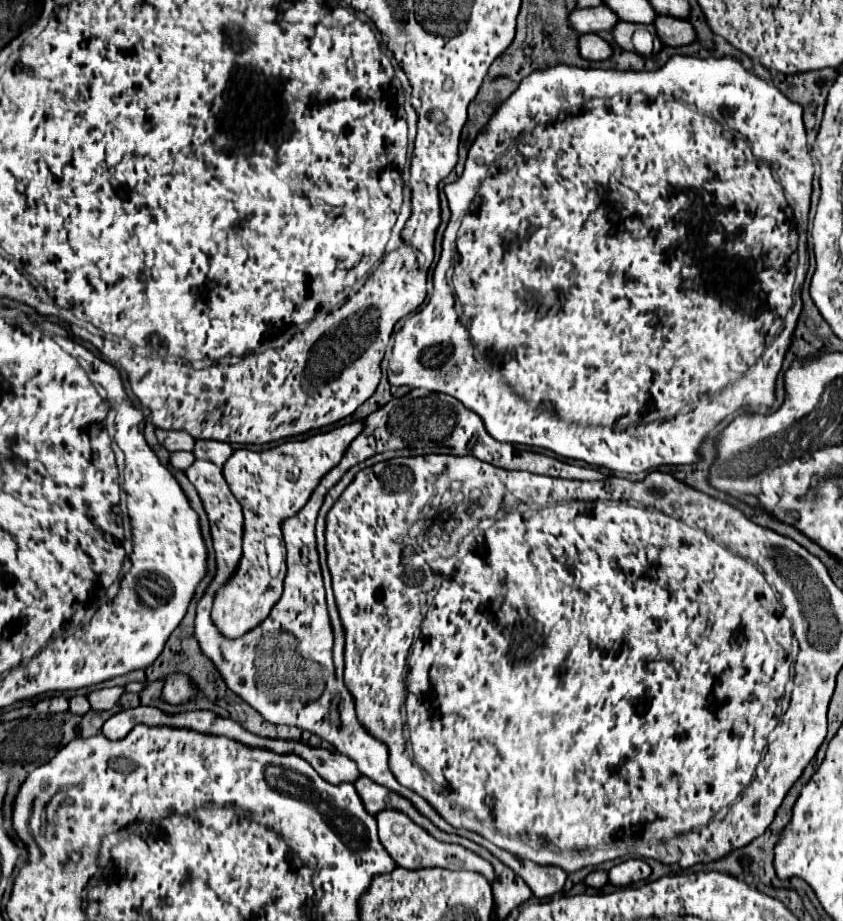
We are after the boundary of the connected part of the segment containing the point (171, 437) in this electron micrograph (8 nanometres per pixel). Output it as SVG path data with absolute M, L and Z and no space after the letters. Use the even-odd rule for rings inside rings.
M156 429L155 434L159 443L170 453L174 451L194 451L194 439L186 431L162 431Z

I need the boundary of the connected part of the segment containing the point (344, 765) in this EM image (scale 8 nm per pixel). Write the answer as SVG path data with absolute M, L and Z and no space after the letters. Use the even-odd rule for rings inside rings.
M264 737L264 749L272 749L276 753L296 753L296 755L304 757L320 773L322 779L326 779L328 783L334 783L334 785L342 783L342 781L354 783L360 777L360 771L350 757L328 751L328 749L316 749L302 741Z

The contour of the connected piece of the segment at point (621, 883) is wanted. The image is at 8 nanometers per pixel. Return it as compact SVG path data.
M628 859L610 869L610 883L616 887L628 887L632 883L648 879L650 873L652 869L644 859Z

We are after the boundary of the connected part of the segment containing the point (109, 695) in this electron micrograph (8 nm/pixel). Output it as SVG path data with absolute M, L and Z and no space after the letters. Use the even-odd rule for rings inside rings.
M104 687L100 689L100 711L106 711L106 709L112 709L120 697L124 693L124 687Z

